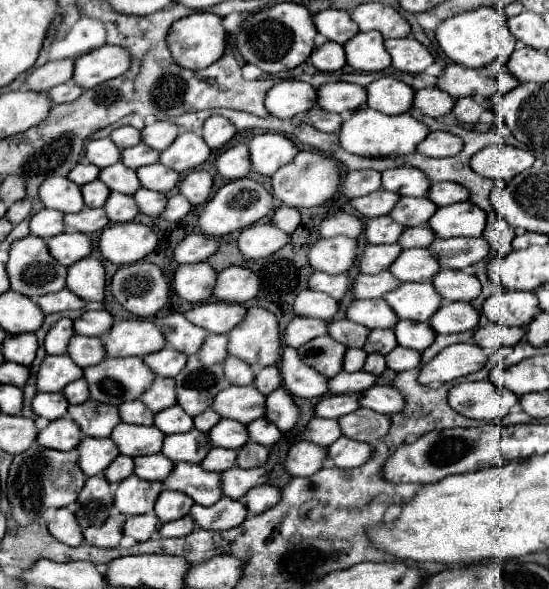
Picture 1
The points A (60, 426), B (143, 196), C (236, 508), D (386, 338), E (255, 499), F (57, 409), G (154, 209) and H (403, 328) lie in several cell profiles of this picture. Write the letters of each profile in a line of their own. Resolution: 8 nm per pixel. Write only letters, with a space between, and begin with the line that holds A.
A
B G
C
D
E
F
H

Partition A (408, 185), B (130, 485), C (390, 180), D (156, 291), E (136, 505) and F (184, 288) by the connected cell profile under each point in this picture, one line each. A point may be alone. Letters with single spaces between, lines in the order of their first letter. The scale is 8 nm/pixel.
A C
B E
D
F

